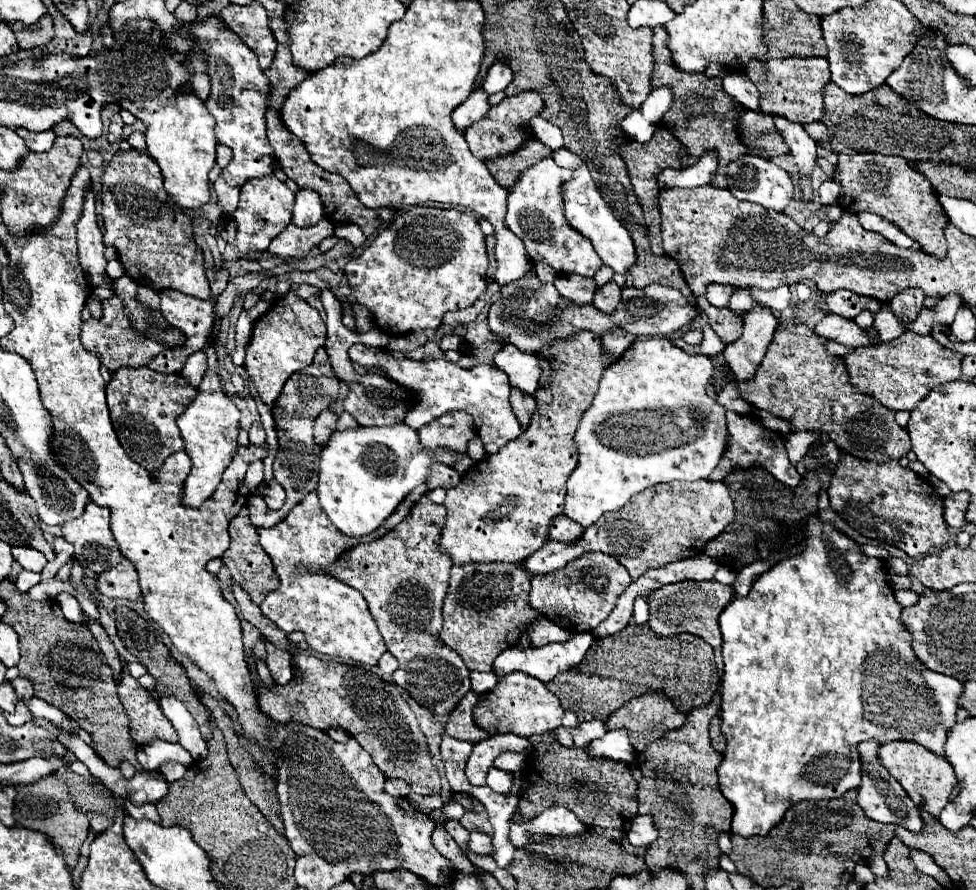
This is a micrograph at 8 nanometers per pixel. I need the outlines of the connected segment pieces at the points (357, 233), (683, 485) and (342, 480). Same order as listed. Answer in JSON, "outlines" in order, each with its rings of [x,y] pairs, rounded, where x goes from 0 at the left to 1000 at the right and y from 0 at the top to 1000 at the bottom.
{"outlines":[[[[357,252],[357,254],[344,254],[344,261],[342,263],[346,267],[352,267],[352,270],[361,272],[363,276],[369,276],[375,270],[375,265],[371,263],[371,258],[367,254],[361,254],[361,252]]],[[[715,539],[672,544],[670,548],[658,551],[635,573],[615,580],[605,593],[598,596],[590,611],[574,611],[570,607],[561,607],[559,613],[537,629],[537,640],[543,647],[553,647],[574,640],[598,620],[619,620],[641,636],[648,652],[652,652],[666,638],[678,638],[686,631],[715,625],[723,609],[734,604],[744,593],[744,589],[750,587],[750,582],[752,566],[742,542]]],[[[406,476],[342,483],[334,501],[330,501],[328,515],[324,553],[330,573],[355,602],[375,602],[381,600],[426,546],[436,542],[443,521],[463,524],[480,515],[480,510],[459,503],[441,508],[439,503],[432,503],[426,483],[416,476]]]]}

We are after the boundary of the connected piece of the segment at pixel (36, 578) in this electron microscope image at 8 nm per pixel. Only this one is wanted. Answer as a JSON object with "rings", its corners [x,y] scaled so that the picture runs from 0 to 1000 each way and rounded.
{"rings":[[[23,640],[20,643],[20,647],[18,647],[18,652],[16,652],[16,661],[18,661],[18,665],[29,665],[35,656],[39,656],[41,654],[41,645],[35,645],[35,643],[27,643],[27,640]]]}

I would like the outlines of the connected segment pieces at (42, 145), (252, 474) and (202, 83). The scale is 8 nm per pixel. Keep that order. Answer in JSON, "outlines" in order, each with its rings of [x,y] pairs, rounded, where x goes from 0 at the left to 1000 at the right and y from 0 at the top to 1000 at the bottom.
{"outlines":[[[[18,144],[16,151],[27,160],[27,164],[35,171],[47,171],[53,162],[55,162],[55,146],[47,146],[47,148],[27,148],[25,144]]],[[[262,517],[262,519],[258,519],[256,526],[254,526],[252,537],[250,537],[250,544],[252,544],[252,548],[254,548],[256,553],[260,553],[268,539],[270,539],[270,524],[268,524],[266,517]]],[[[199,83],[191,97],[184,99],[184,103],[199,103],[207,115],[211,115],[215,106],[215,88],[213,83]]]]}

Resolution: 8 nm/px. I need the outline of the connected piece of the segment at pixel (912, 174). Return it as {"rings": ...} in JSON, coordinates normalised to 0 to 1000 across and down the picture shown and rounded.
{"rings":[[[893,171],[861,173],[857,200],[865,209],[861,231],[867,238],[895,238],[912,249],[920,252],[930,265],[934,265],[945,281],[957,285],[959,290],[969,288],[971,272],[967,267],[967,256],[973,249],[961,218],[953,211],[953,204],[922,175],[904,175]]]}

